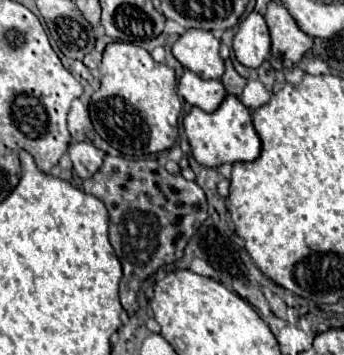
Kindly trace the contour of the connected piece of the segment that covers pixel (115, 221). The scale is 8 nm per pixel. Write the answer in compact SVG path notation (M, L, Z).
M105 156L103 166L87 180L83 190L97 196L109 210L109 240L123 266L121 306L133 316L139 308L137 292L141 284L163 264L183 258L183 250L197 228L207 218L207 200L197 182L173 176L155 160L125 160Z

